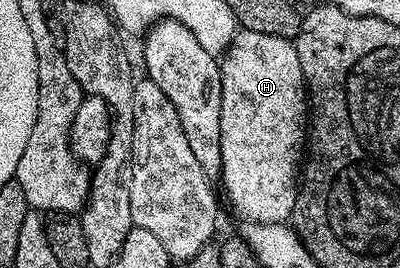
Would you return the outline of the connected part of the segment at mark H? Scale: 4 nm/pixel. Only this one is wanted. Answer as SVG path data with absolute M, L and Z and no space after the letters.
M239 29L220 62L220 182L229 202L251 223L279 224L291 219L308 129L307 88L295 43L277 35Z

